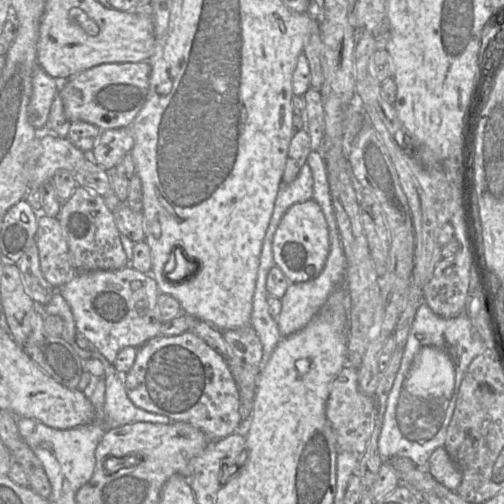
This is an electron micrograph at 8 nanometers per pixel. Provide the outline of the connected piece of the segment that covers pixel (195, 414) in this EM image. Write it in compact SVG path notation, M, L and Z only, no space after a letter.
M193 332L152 338L137 349L137 356L125 376L125 389L131 402L145 411L164 415L173 422L186 422L202 431L210 441L220 440L238 431L242 424L236 382L223 357Z

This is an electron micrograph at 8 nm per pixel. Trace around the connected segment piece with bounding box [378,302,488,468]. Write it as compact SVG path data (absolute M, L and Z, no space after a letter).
M424 302L418 308L406 343L401 366L389 393L382 429L378 439L378 451L387 461L397 456L411 459L419 468L426 468L435 449L443 447L448 425L452 419L458 392L475 357L487 348L475 332L470 319L464 313L454 318L435 314Z

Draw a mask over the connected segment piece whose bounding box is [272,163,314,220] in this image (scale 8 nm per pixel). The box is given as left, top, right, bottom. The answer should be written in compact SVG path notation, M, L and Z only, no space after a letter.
M305 163L291 183L281 182L272 216L278 216L280 220L291 206L312 199L313 183L311 169Z

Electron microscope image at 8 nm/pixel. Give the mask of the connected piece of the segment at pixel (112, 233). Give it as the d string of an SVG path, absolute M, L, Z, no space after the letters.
M78 185L71 197L63 202L57 219L68 244L71 266L76 272L118 271L129 266L114 214L106 206L103 196Z

